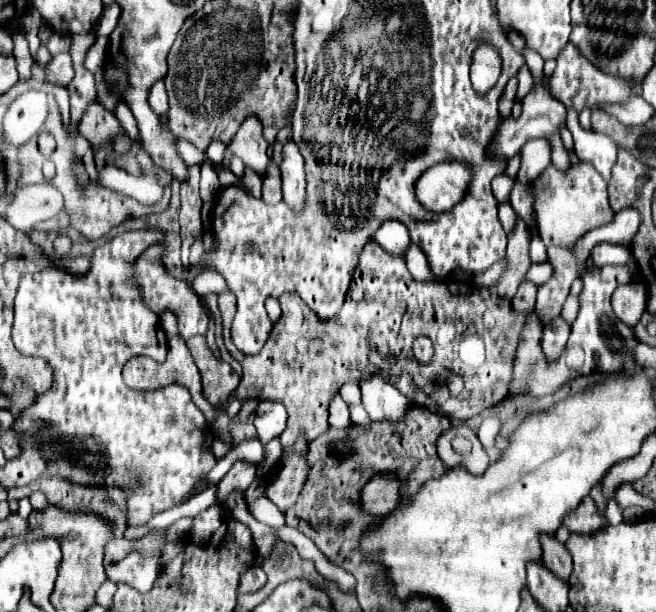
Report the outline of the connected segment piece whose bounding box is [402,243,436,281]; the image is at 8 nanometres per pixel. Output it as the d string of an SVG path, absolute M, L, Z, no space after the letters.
M414 243L404 251L404 261L406 261L406 267L408 271L412 273L412 277L416 281L436 281L436 275L430 273L428 269L428 261L426 261L426 255L422 253L422 249Z

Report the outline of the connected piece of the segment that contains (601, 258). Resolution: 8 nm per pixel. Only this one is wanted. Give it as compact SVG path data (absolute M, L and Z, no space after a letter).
M600 243L592 249L592 261L600 265L626 265L630 259L630 249L624 245Z

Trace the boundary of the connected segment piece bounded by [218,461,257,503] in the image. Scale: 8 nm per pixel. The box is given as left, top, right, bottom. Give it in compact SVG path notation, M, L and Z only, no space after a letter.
M237 461L232 469L218 483L218 503L224 503L228 493L234 489L246 491L256 478L256 465L246 461Z

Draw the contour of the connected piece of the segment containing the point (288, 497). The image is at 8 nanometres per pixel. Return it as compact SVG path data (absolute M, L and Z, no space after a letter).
M304 433L284 449L284 459L280 463L280 469L276 471L274 481L266 481L264 495L282 511L286 513L298 499L300 489L304 487L308 479L308 439Z

